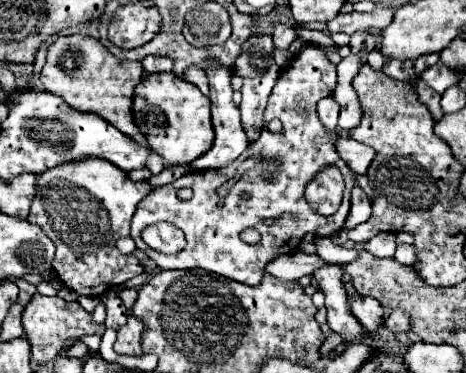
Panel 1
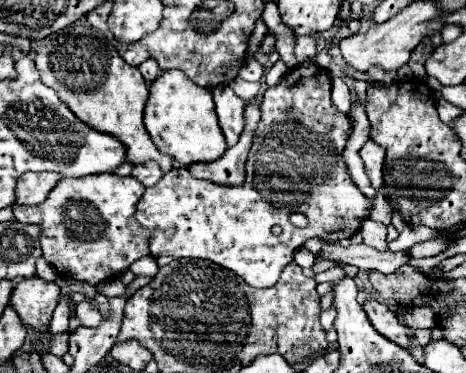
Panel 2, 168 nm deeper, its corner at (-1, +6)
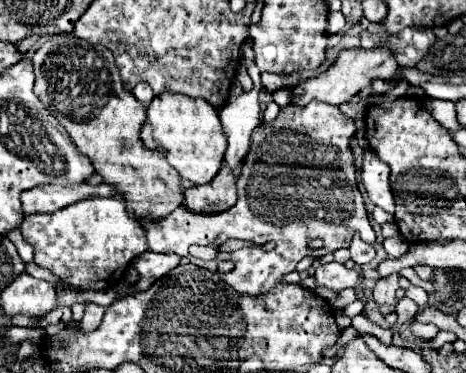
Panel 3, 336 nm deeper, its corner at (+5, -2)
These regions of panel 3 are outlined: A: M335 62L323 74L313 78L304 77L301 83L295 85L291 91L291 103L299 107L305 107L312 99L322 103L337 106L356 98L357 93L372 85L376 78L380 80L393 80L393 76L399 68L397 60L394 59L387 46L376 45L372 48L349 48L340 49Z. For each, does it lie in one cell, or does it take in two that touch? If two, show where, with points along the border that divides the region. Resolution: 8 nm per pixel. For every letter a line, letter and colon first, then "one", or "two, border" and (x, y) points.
A: one

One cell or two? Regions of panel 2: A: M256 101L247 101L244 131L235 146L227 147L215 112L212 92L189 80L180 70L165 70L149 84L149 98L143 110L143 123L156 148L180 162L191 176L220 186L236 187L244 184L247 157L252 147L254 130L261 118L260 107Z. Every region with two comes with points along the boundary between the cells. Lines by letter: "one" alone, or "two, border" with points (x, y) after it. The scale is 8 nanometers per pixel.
A: two, border (227, 147), (223, 154), (213, 161), (192, 163), (186, 167)

